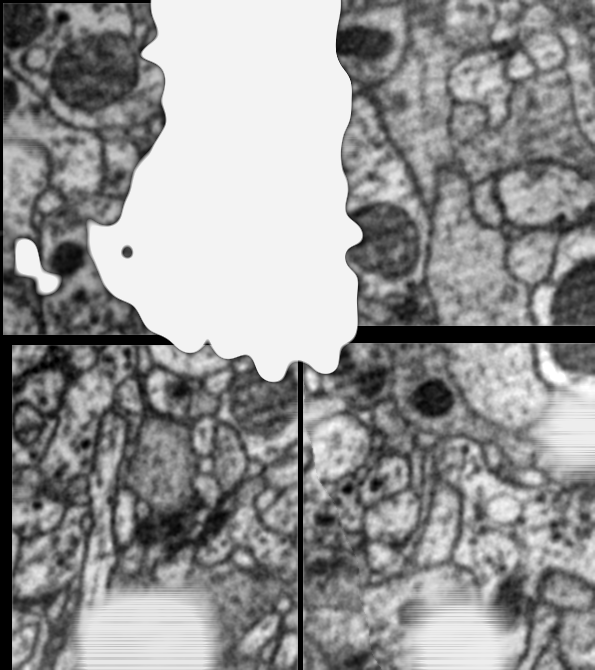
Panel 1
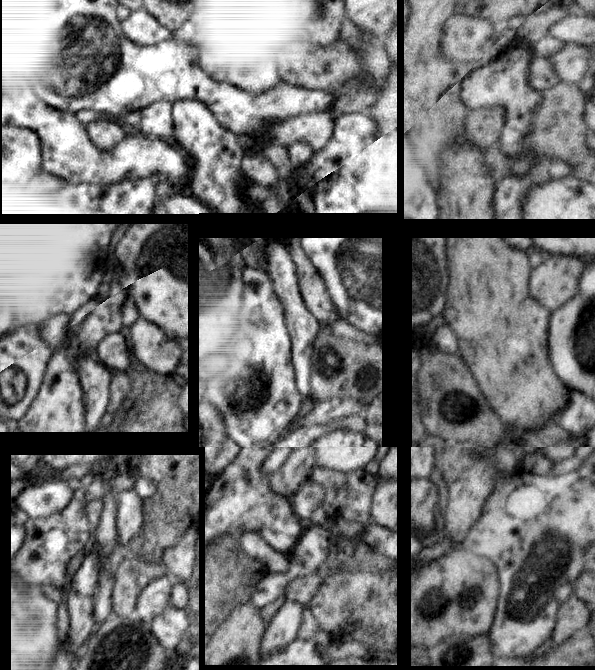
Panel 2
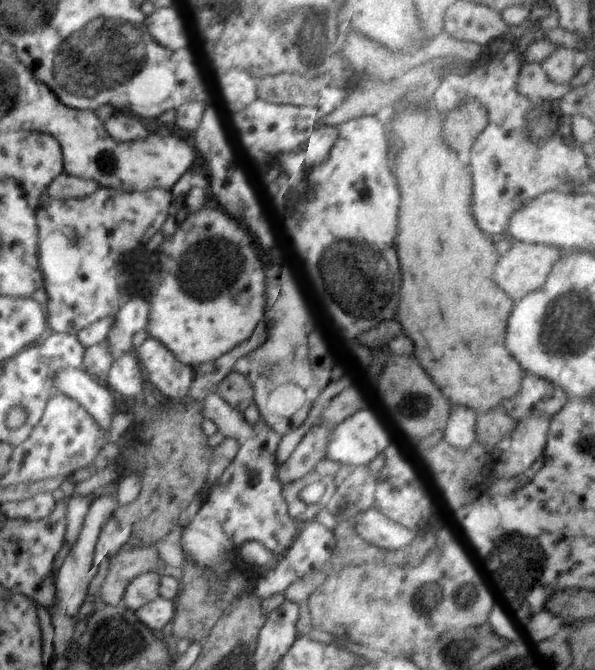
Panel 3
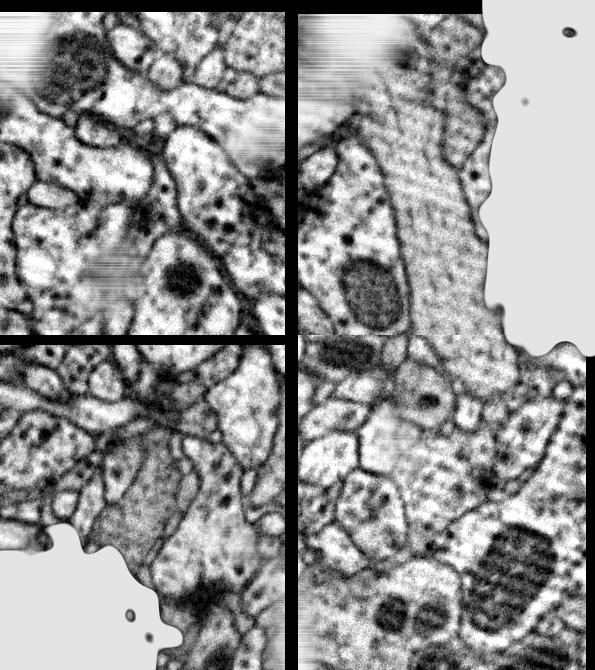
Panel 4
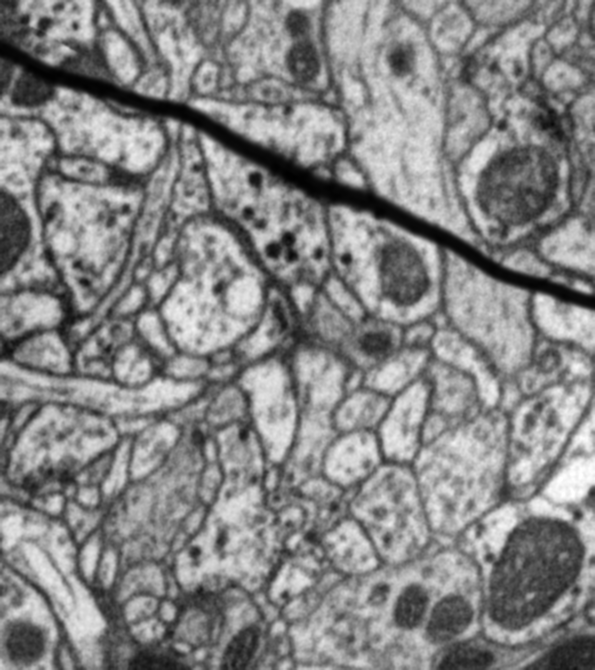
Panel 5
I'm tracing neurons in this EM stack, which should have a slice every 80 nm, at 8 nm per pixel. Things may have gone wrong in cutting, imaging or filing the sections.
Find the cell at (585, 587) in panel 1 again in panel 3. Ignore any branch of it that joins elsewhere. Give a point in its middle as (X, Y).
(573, 606)

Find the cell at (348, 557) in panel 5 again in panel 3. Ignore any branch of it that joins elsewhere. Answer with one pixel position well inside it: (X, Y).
(371, 524)

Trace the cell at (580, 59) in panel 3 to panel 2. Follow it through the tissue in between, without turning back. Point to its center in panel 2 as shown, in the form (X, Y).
(572, 63)

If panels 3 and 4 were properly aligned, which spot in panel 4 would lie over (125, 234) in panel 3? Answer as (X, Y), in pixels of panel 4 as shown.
(100, 245)

